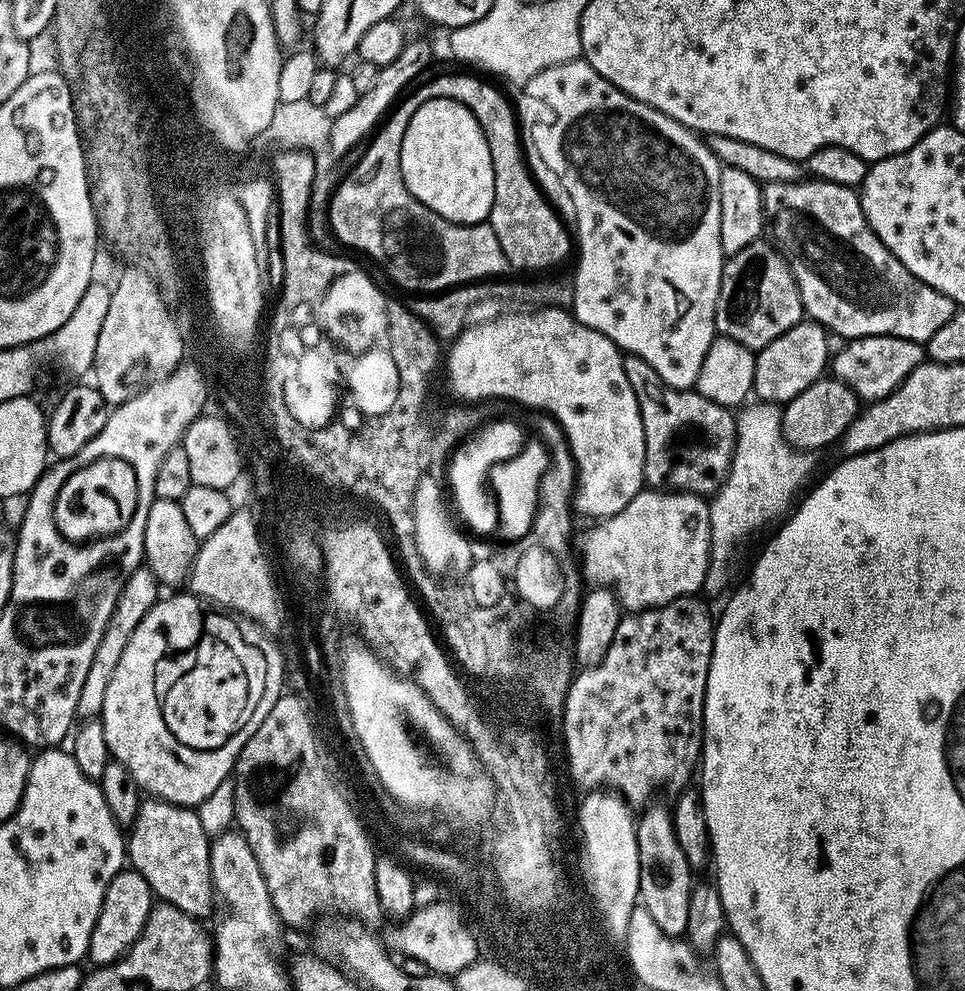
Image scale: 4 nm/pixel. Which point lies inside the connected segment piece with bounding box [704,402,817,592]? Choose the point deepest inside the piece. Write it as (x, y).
(766, 473)

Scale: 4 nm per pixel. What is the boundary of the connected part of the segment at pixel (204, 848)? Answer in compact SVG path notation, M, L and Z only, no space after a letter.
M146 798L141 801L135 822L130 826L126 840L126 856L133 871L146 878L157 899L174 905L188 916L206 920L214 906L216 907L215 888L210 874L211 841L210 834L202 826L199 813L195 809L166 800Z

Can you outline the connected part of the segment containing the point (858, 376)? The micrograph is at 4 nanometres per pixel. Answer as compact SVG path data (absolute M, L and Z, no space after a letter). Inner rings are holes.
M861 336L847 341L840 353L830 360L830 372L840 380L861 401L885 400L919 364L925 363L926 348L921 341L907 340L897 336Z

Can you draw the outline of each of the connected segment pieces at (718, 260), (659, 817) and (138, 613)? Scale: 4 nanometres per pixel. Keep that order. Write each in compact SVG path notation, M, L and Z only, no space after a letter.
M577 58L577 59L575 59L575 60L571 60L571 61L570 61L570 62L566 62L566 63L565 63L565 64L559 64L559 65L558 65L558 66L550 66L550 67L549 67L549 68L547 68L547 69L546 69L546 70L542 70L542 71L541 71L541 72L539 72L539 74L538 74L538 75L537 75L537 76L535 76L535 77L534 77L534 78L530 78L530 79L529 79L529 80L528 80L528 83L527 83L527 85L526 85L526 91L528 91L528 96L529 96L529 98L530 98L530 99L532 99L532 100L537 100L537 102L538 102L538 103L540 103L540 104L541 104L541 106L542 106L542 107L544 107L544 108L545 108L545 110L546 110L546 111L548 111L548 112L549 112L549 114L550 114L550 115L552 115L552 125L550 125L550 126L549 126L549 128L548 128L548 132L544 132L544 133L542 133L542 134L541 134L541 136L540 136L540 156L541 156L541 158L542 158L542 159L544 159L544 160L545 160L545 162L546 162L546 163L548 163L548 168L549 168L549 170L550 170L550 171L552 171L552 172L553 172L553 174L554 174L554 175L556 175L556 176L557 176L557 178L558 178L558 179L560 179L560 184L561 184L561 186L562 186L562 187L564 187L564 192L565 192L565 194L566 194L566 195L568 195L568 200L569 200L569 202L570 202L570 203L572 203L572 212L573 212L573 214L574 214L574 215L576 215L576 232L575 232L575 228L574 228L574 240L575 240L575 243L576 243L576 244L577 244L577 245L578 245L578 252L579 252L579 248L580 248L580 257L578 257L578 258L577 258L577 260L576 260L576 276L575 276L575 275L574 275L574 283L573 283L573 285L572 285L572 302L571 302L571 305L570 305L570 311L571 311L571 313L572 313L572 315L573 315L573 316L575 316L575 318L576 318L576 320L577 320L577 321L578 321L578 322L582 322L582 323L583 323L583 324L585 324L585 325L586 325L586 326L590 326L590 327L591 327L591 328L593 328L593 329L594 329L594 330L598 330L598 331L599 331L599 332L600 332L600 333L601 333L601 334L603 334L603 336L605 336L605 337L606 337L606 338L610 338L610 339L611 339L611 340L613 340L613 341L614 341L614 342L615 342L615 344L616 344L616 347L617 347L617 348L619 348L619 349L620 349L620 351L621 351L621 353L624 353L624 354L627 354L627 355L630 355L630 356L637 356L637 357L638 357L638 358L642 358L642 359L643 359L643 360L645 360L645 362L647 362L647 363L648 363L648 364L649 364L649 365L650 365L650 366L654 366L654 370L655 370L655 371L656 371L656 373L657 373L657 374L658 374L658 378L662 378L662 382L666 382L666 383L667 383L667 384L669 384L669 386L670 386L670 387L672 387L672 388L682 388L682 389L685 389L685 390L688 390L688 389L691 389L691 388L692 388L692 387L693 387L693 385L695 385L695 382L696 382L696 379L697 379L697 378L698 378L698 370L702 370L702 358L706 358L706 350L710 350L710 342L711 342L711 341L712 341L712 340L715 340L715 339L716 339L716 337L717 337L717 335L718 335L718 333L717 333L717 331L716 331L716 303L717 303L717 302L718 302L718 294L719 294L719 293L720 293L720 283L721 283L721 282L722 282L722 274L723 274L723 273L724 273L724 262L725 262L725 259L726 259L726 257L725 257L725 254L724 254L724 251L723 251L723 250L722 250L722 198L718 198L718 178L719 178L719 177L720 177L720 170L721 170L721 167L722 167L722 165L721 165L721 163L720 163L720 160L719 160L719 159L718 159L718 158L714 158L714 154L713 154L713 153L712 153L712 151L711 151L711 150L709 150L709 149L708 149L708 145L707 145L707 143L705 143L705 141L704 141L704 140L703 140L703 139L701 139L701 137L700 137L700 136L699 136L699 135L697 135L697 133L695 133L695 132L693 132L693 131L692 131L692 129L690 129L690 128L687 128L687 127L686 127L686 126L685 126L685 125L684 125L684 124L680 124L680 123L679 123L679 122L678 122L678 121L677 121L677 120L675 120L675 119L674 119L674 118L670 118L670 117L669 117L669 116L667 116L667 115L666 115L666 114L662 114L662 113L661 113L661 112L660 112L660 111L659 111L659 110L657 110L657 108L651 108L651 107L650 107L650 105L648 105L648 104L643 104L643 103L642 103L642 102L638 102L638 101L637 101L637 100L635 100L635 99L634 99L634 98L630 98L630 97L629 97L629 96L628 96L628 95L627 95L627 94L625 94L625 93L624 93L624 92L620 92L620 91L619 91L619 90L617 90L617 89L616 89L616 87L614 87L614 86L613 86L613 85L612 85L612 84L611 84L611 83L610 83L610 81L609 81L609 80L607 80L607 79L606 79L606 78L602 78L602 74L598 74L598 73L597 73L597 72L596 72L596 71L595 71L595 70L594 70L594 69L592 69L592 68L591 68L591 67L590 67L590 66L589 66L589 64L588 64L588 62L587 62L587 60L585 60L585 59L583 59L583 58Z
M652 802L639 813L636 825L638 862L640 863L639 903L650 910L650 918L667 936L683 937L688 931L686 918L690 918L690 894L694 883L694 870L678 846L678 834L674 834L672 809L668 804Z
M141 566L126 578L122 586L122 594L118 594L118 602L114 606L114 614L110 614L110 622L106 622L106 634L102 634L102 642L98 642L98 650L94 650L94 662L90 662L90 670L86 670L86 682L82 682L82 694L78 694L77 717L81 721L99 717L102 702L106 702L106 686L110 686L110 678L114 678L114 669L130 642L130 634L138 630L138 622L146 618L157 600L161 599L162 585L154 578L154 574L146 566Z

